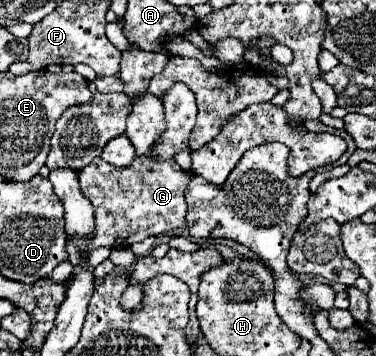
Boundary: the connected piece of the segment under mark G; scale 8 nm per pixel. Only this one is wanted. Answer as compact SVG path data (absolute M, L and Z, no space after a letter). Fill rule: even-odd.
M138 155L132 165L116 169L114 165L108 165L104 159L96 157L92 165L86 165L78 173L78 181L80 191L90 199L96 215L96 229L88 241L80 241L80 237L70 239L80 251L94 251L98 247L130 247L132 243L138 243L150 235L162 235L184 225L184 189L190 175L174 159L156 161L148 159L146 155Z

